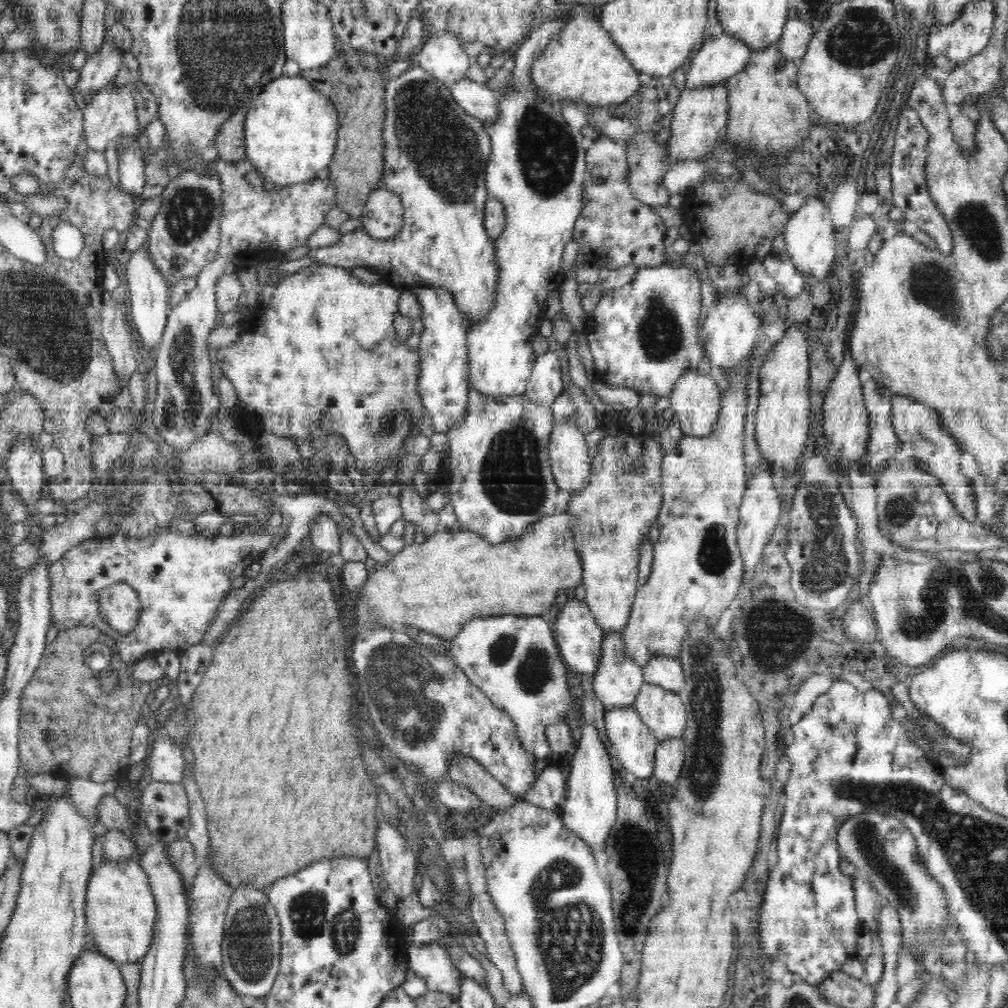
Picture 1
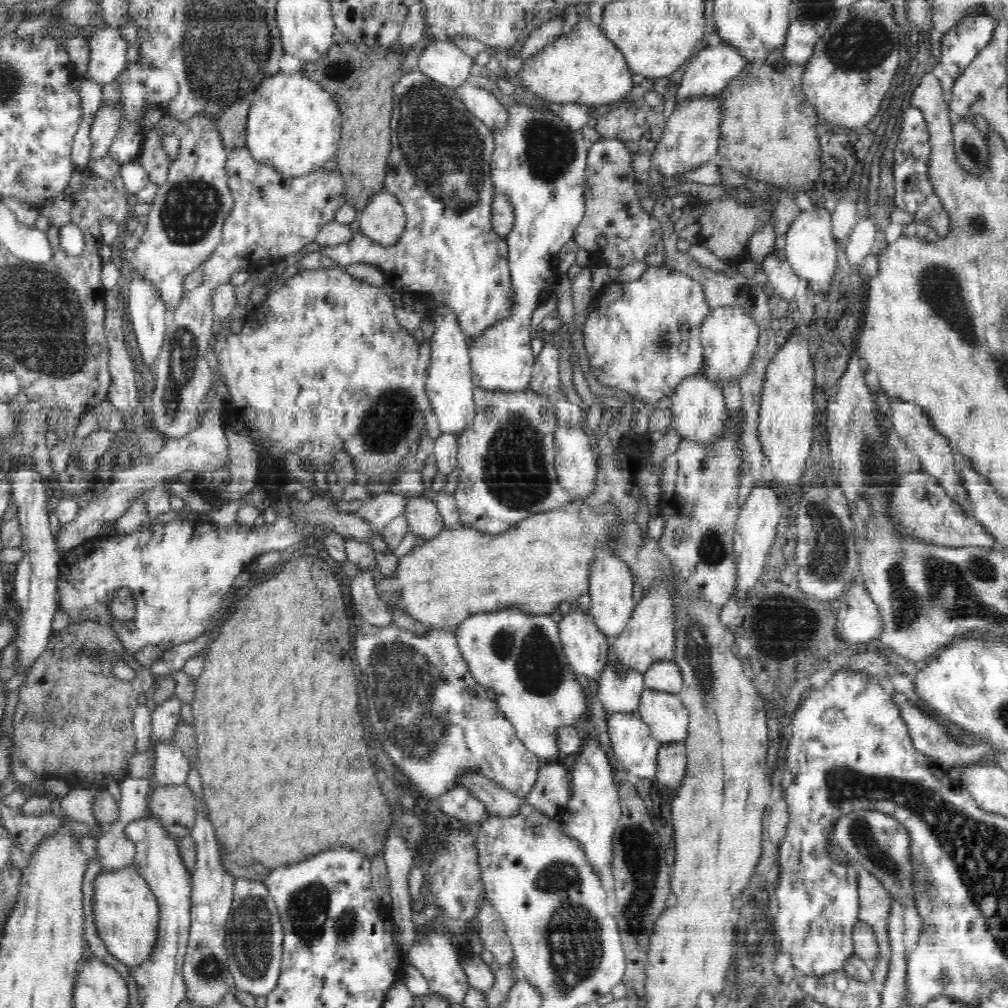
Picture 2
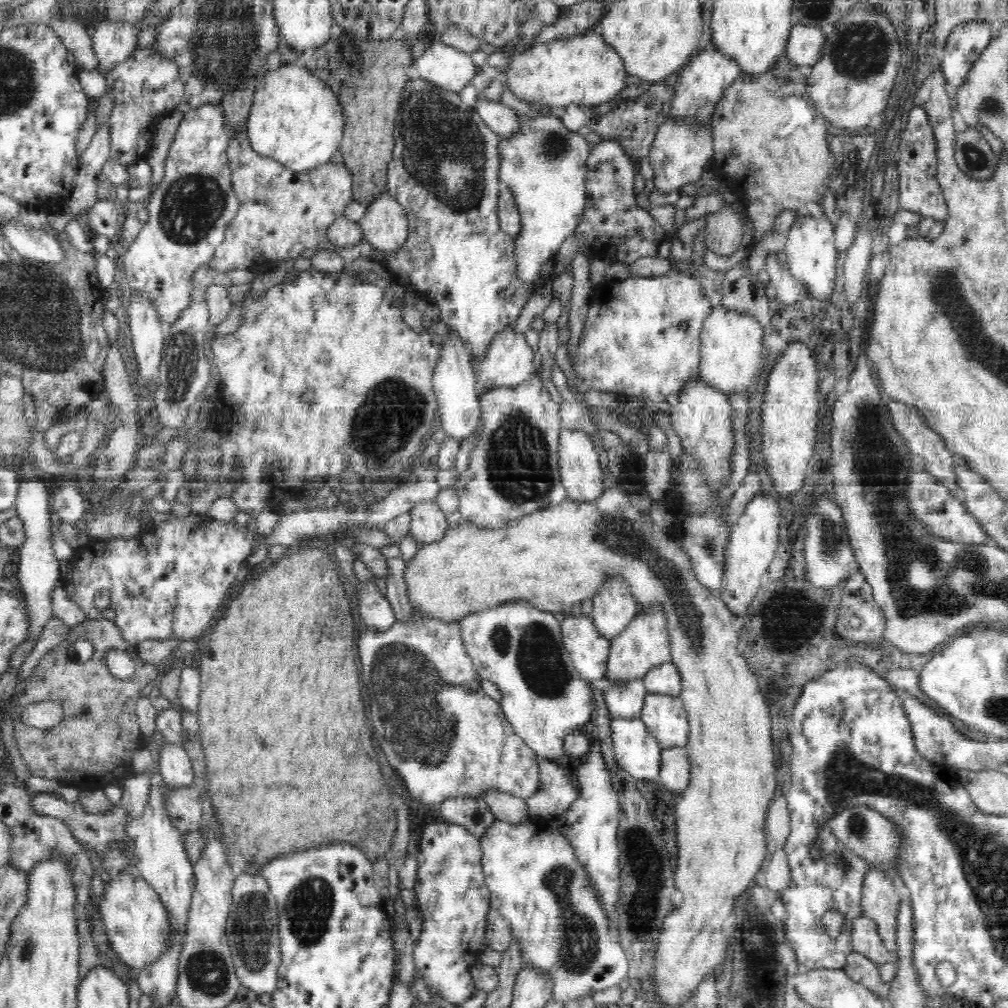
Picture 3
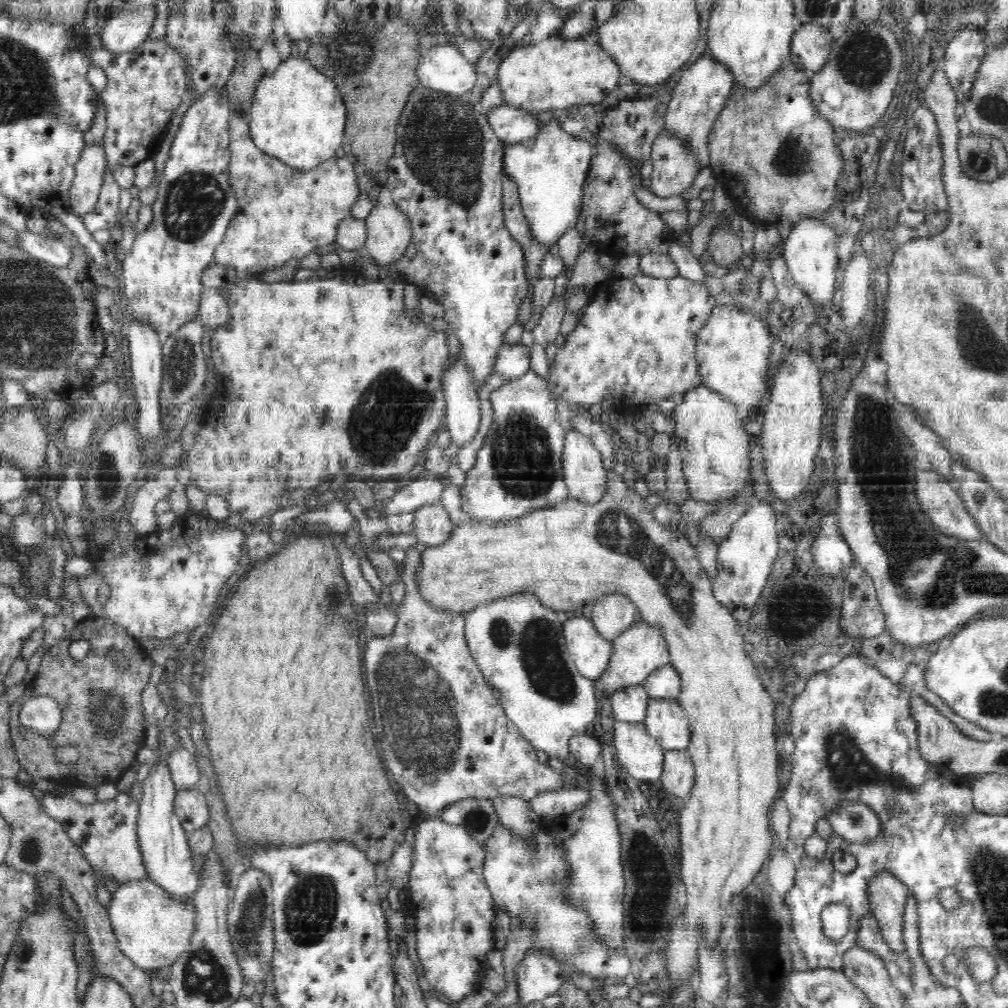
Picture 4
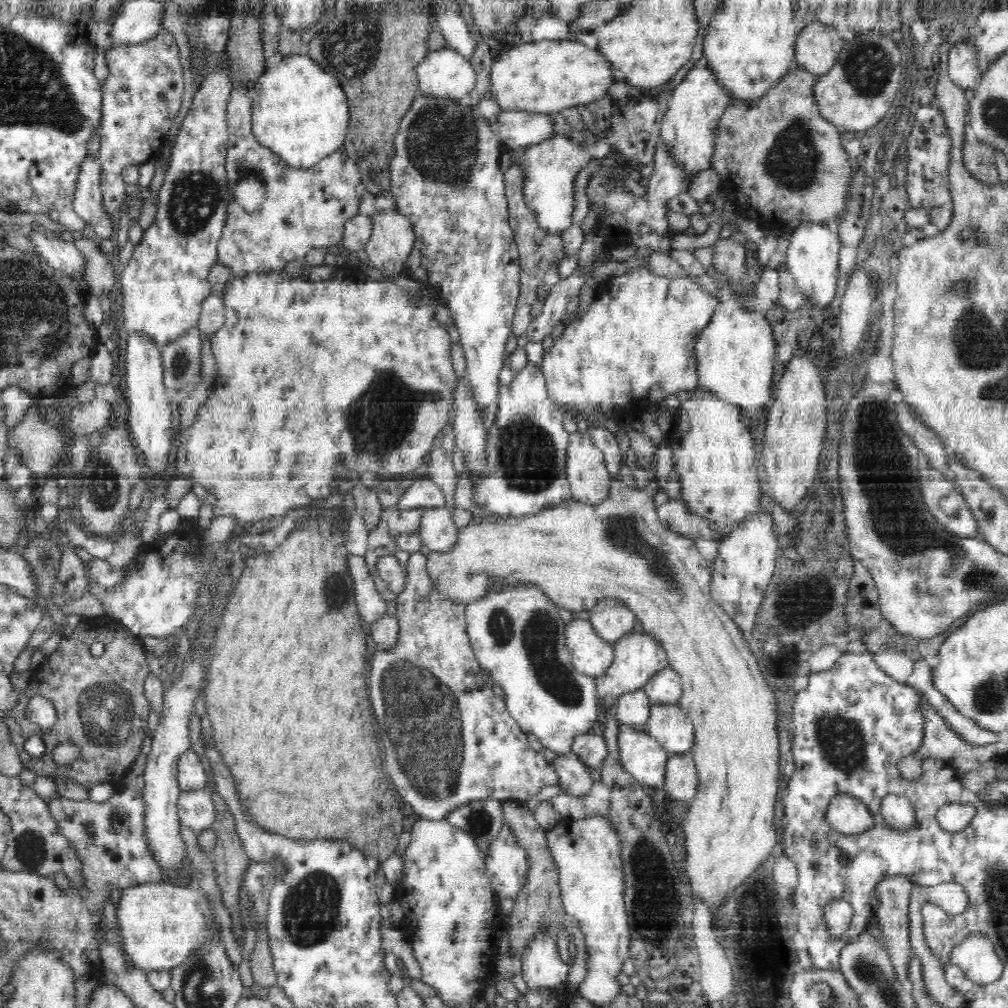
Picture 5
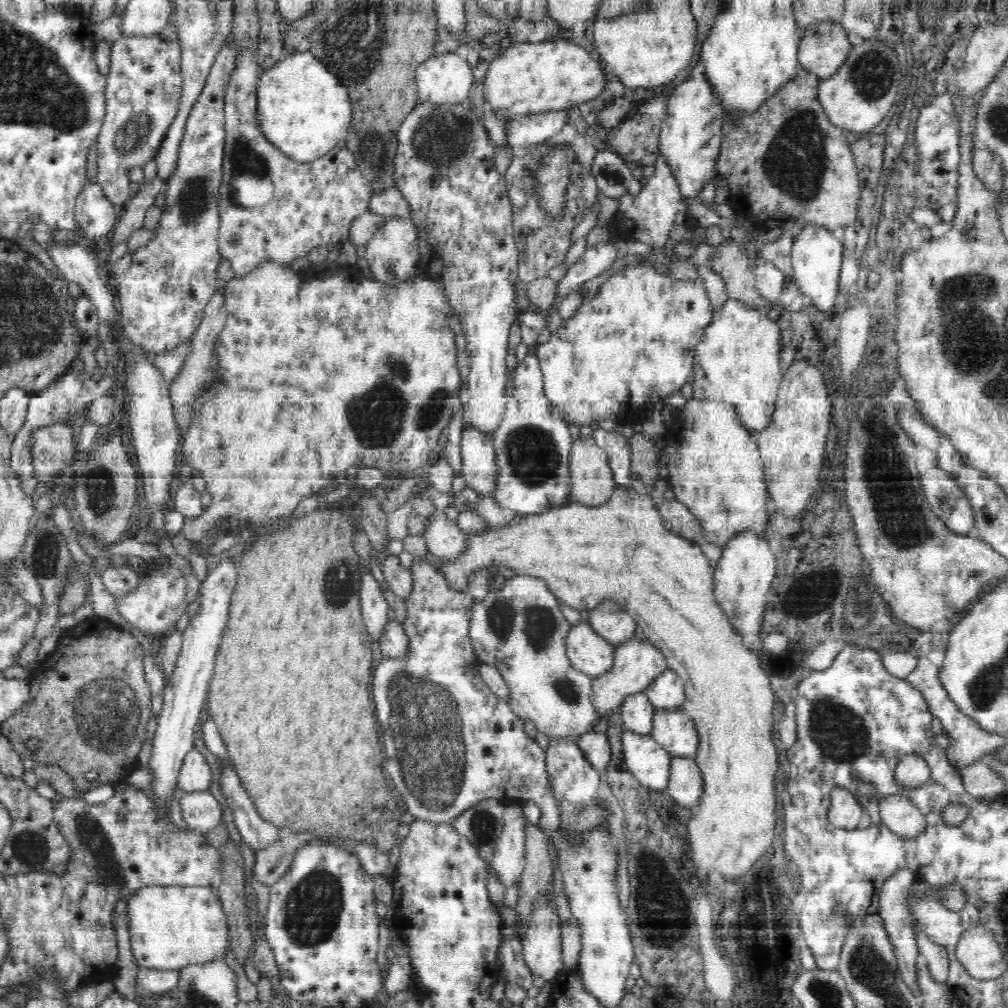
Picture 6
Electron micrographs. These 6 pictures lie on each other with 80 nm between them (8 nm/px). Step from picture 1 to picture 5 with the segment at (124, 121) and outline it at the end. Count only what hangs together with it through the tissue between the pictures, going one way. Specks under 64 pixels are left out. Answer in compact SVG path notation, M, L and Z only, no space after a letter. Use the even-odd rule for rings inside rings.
M98 155L86 156L81 162L73 196L73 207L85 224L93 226L96 241L101 245L108 245L114 226L112 226L110 214L105 212Z

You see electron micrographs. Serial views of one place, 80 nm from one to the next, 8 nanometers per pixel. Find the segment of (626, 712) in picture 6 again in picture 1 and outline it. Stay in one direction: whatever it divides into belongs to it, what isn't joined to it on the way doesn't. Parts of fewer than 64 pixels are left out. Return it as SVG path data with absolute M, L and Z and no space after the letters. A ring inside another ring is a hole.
M605 634L603 638L601 661L598 663L593 679L594 694L607 709L630 708L633 706L641 686L645 683L643 668L636 661L630 660L630 657L626 656L626 652L623 652L621 634Z

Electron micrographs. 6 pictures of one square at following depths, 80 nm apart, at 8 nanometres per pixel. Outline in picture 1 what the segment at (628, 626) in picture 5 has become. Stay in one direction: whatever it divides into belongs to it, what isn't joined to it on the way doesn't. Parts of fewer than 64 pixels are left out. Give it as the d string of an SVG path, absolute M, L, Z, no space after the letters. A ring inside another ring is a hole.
M620 427L618 429L618 434L616 436L611 436L607 434L606 428L603 428L602 432L604 433L604 437L600 439L597 444L597 455L592 458L592 474L589 476L590 486L588 486L584 490L580 490L577 493L571 493L569 506L567 507L568 513L570 513L570 517L572 517L573 526L575 526L575 531L572 533L572 540L576 545L576 551L578 551L578 557L580 557L580 564L582 569L582 582L585 588L585 603L589 606L590 612L594 615L595 621L602 628L602 631L605 634L610 633L618 633L621 634L622 631L625 630L627 626L627 622L629 621L629 616L631 615L631 610L633 607L633 602L635 599L635 594L637 589L640 587L643 577L638 574L638 561L641 560L641 550L639 550L642 546L642 542L648 539L650 536L650 526L655 522L654 519L658 519L659 513L661 512L661 507L663 504L663 489L662 489L662 479L661 479L661 468L662 468L662 458L665 455L664 451L662 451L662 447L660 447L660 440L655 441L655 449L656 456L636 456L636 462L630 462L630 456L626 454L628 450L626 448L622 448L620 446L620 442L618 442L618 438L622 438L621 434L629 434L628 430Z

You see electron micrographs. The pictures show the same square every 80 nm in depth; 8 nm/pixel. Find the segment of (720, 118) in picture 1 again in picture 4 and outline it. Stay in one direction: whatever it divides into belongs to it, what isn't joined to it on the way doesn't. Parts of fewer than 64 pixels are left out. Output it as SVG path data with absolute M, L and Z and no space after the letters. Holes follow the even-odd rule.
M665 128L658 133L653 142L650 162L652 164L650 189L660 198L682 194L684 190L692 186L692 182L696 180L698 172L702 169L702 165L698 165L696 159L686 151L684 144L681 144L674 136L669 136Z

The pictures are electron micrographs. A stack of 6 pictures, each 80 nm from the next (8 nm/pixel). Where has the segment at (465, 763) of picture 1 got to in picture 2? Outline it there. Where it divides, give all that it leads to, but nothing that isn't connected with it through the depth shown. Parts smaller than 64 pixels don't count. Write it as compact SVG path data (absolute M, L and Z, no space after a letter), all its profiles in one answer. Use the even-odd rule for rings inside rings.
M480 775L460 776L460 786L468 788L476 798L479 798L485 804L490 816L514 816L525 803L524 798Z

